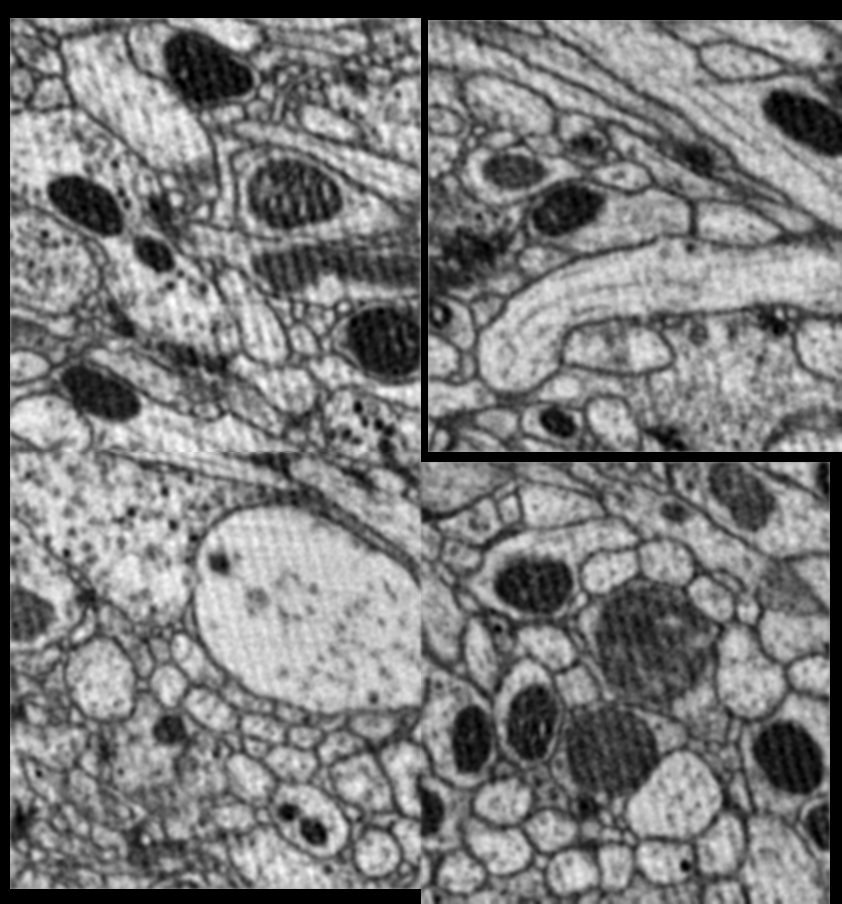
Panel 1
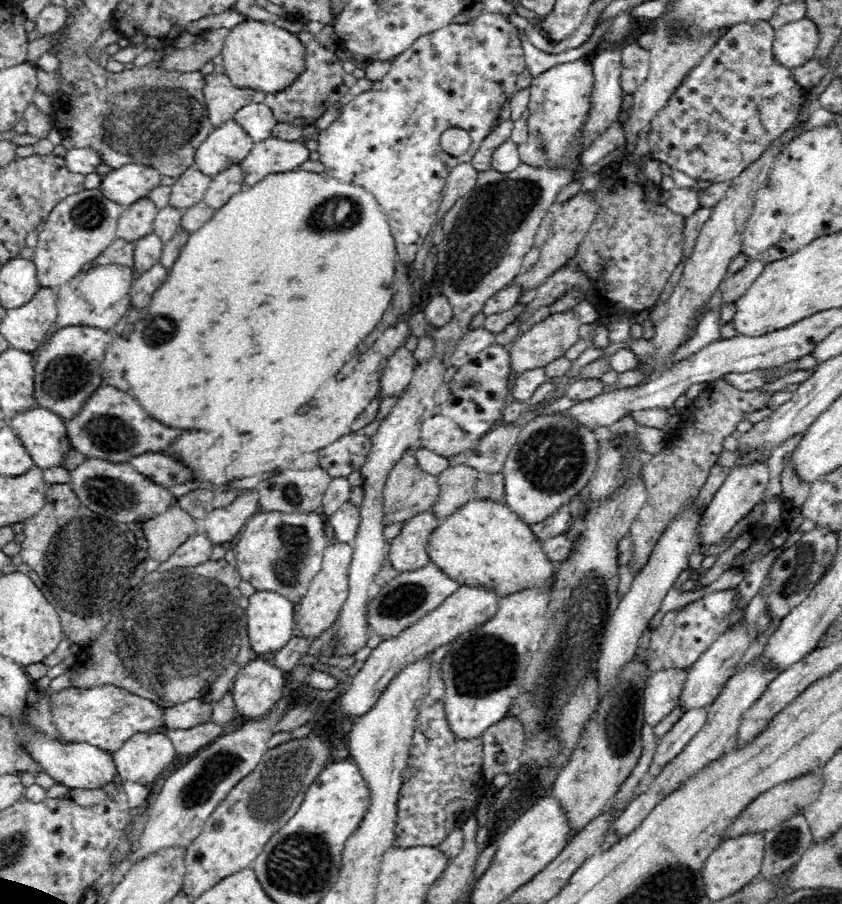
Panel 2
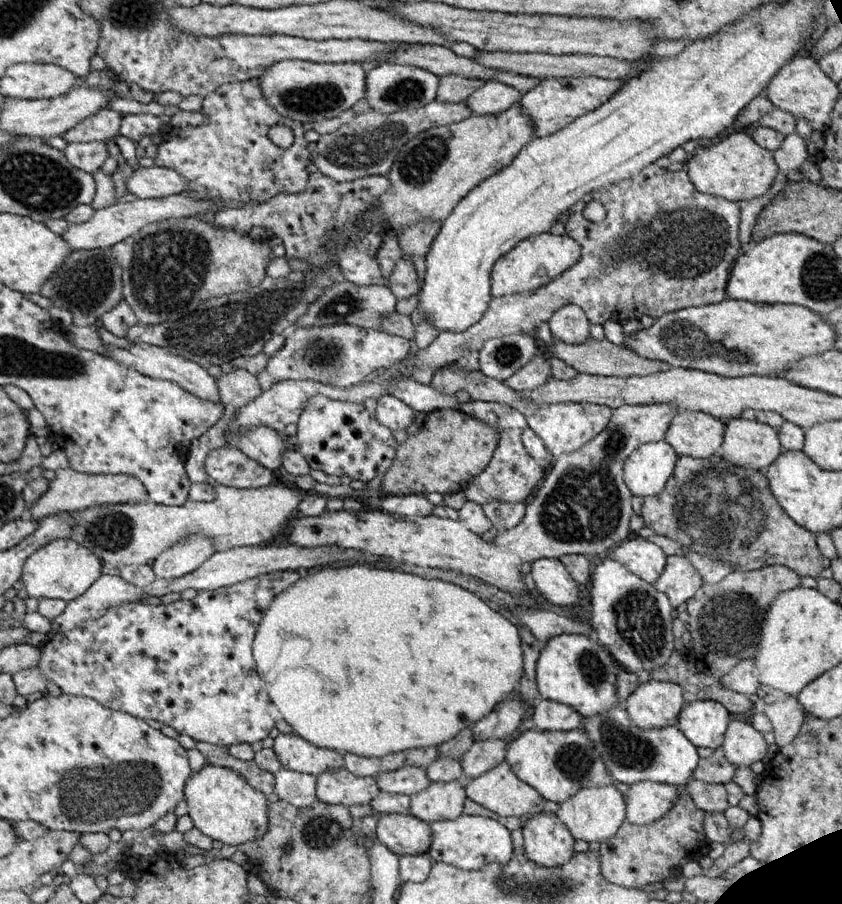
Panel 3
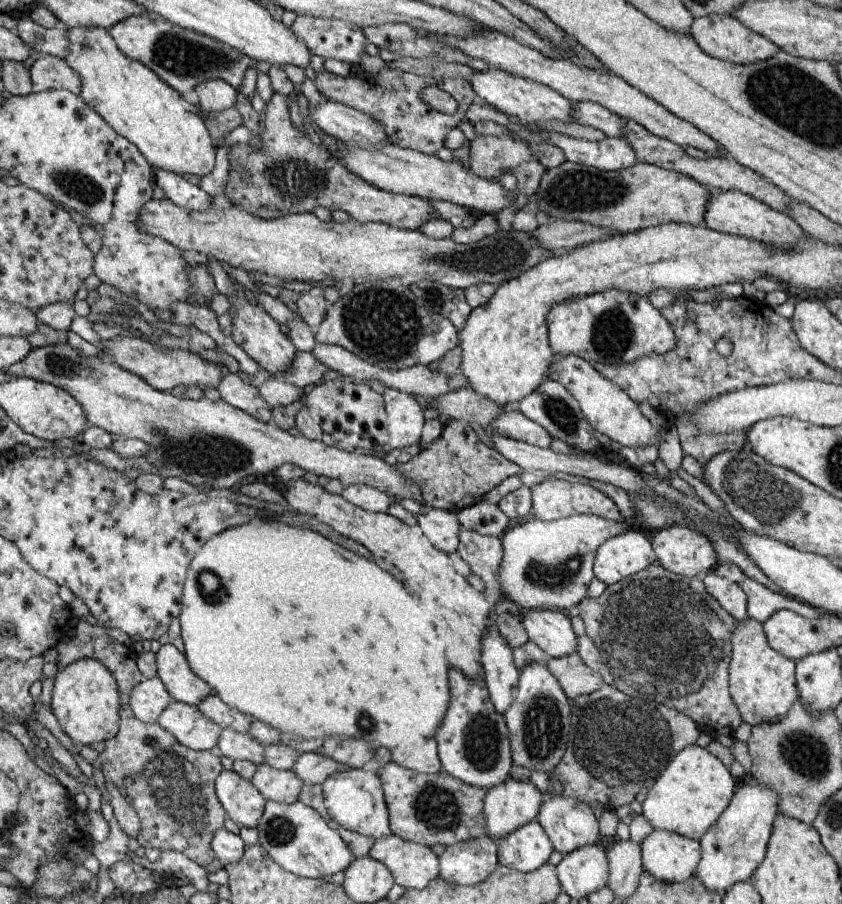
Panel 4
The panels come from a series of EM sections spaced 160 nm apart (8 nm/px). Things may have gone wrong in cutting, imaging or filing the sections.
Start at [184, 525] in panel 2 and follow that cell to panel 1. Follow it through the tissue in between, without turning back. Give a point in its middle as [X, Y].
[577, 688]

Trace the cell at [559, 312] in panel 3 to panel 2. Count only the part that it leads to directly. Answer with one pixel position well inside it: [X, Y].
[468, 606]

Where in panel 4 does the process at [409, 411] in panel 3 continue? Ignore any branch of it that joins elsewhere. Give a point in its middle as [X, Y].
[406, 418]

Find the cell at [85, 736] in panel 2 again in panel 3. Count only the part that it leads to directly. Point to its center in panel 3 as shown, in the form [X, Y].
[815, 498]

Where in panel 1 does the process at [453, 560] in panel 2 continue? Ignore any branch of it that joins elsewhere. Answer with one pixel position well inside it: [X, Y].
[829, 275]

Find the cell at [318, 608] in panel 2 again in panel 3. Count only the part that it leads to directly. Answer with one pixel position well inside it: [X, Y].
[563, 427]

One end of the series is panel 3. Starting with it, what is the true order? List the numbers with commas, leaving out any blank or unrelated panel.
3, 1, 4, 2

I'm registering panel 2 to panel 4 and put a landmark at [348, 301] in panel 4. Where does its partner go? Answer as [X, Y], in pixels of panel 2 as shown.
[586, 422]

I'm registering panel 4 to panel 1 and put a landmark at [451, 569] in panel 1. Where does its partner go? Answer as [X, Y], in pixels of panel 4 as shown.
[464, 560]

